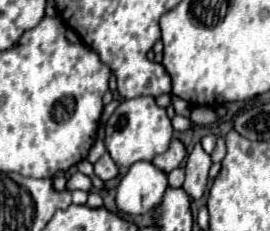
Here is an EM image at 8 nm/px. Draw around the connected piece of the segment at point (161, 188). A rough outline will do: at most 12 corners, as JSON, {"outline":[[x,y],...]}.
{"outline":[[153,163],[129,167],[115,189],[123,215],[161,203],[167,175]]}

